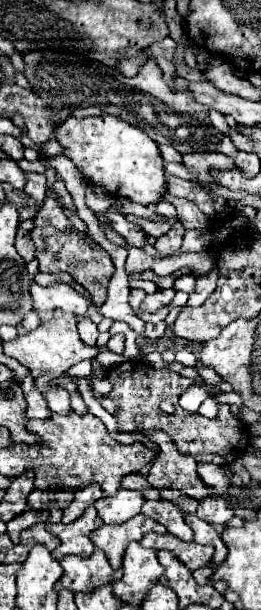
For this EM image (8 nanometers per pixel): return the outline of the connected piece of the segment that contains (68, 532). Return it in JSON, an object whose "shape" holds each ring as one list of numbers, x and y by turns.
{"shape":[[89,506,85,510,85,514,71,524,47,524,47,530,51,534,55,534,61,544,59,548,55,548,51,554,55,560,61,560,63,556,81,556,81,558,89,558,93,554,93,542,89,540,89,534,97,528,103,526,103,520,99,518,95,506]]}

